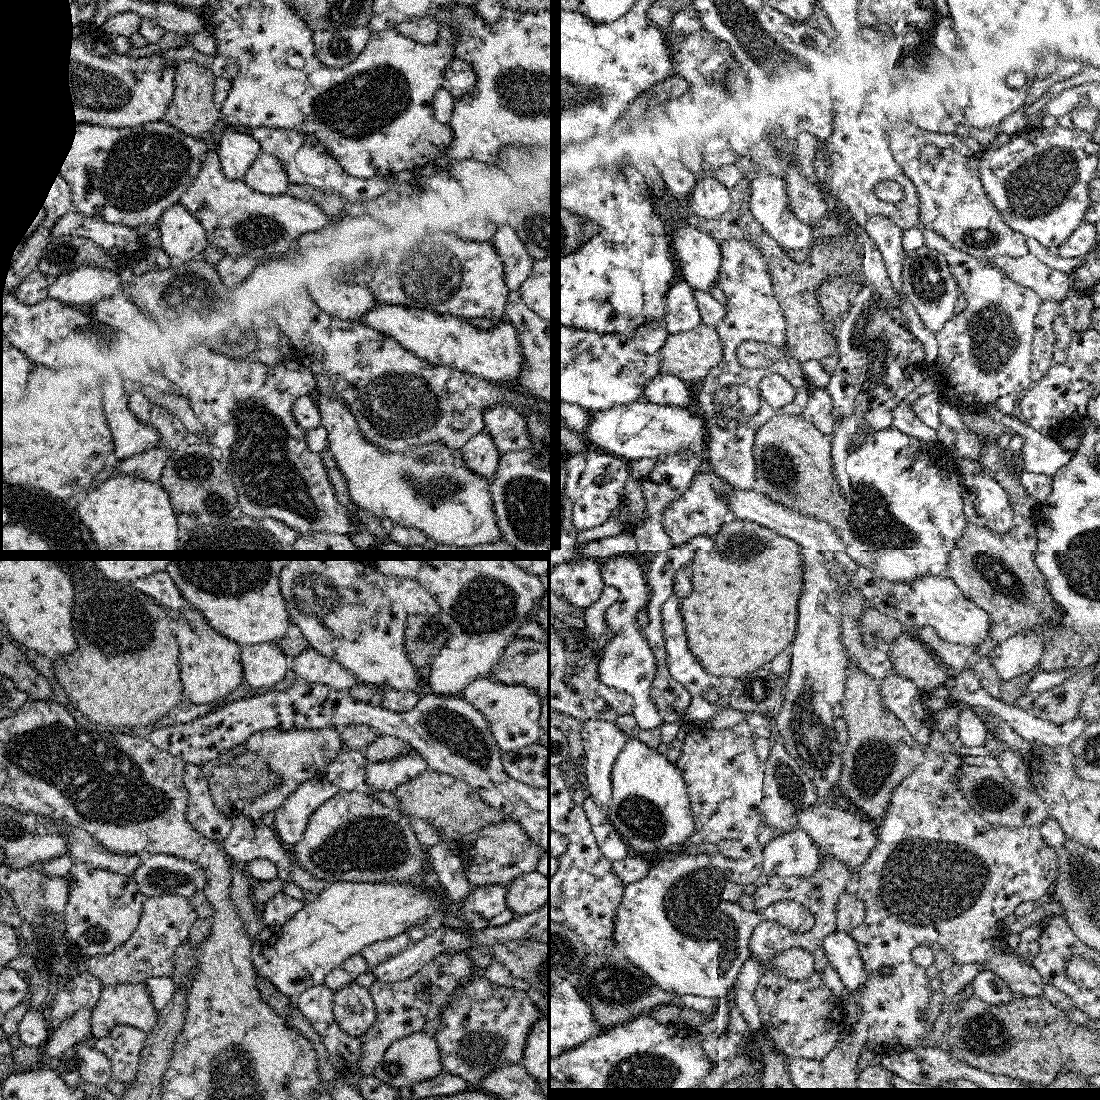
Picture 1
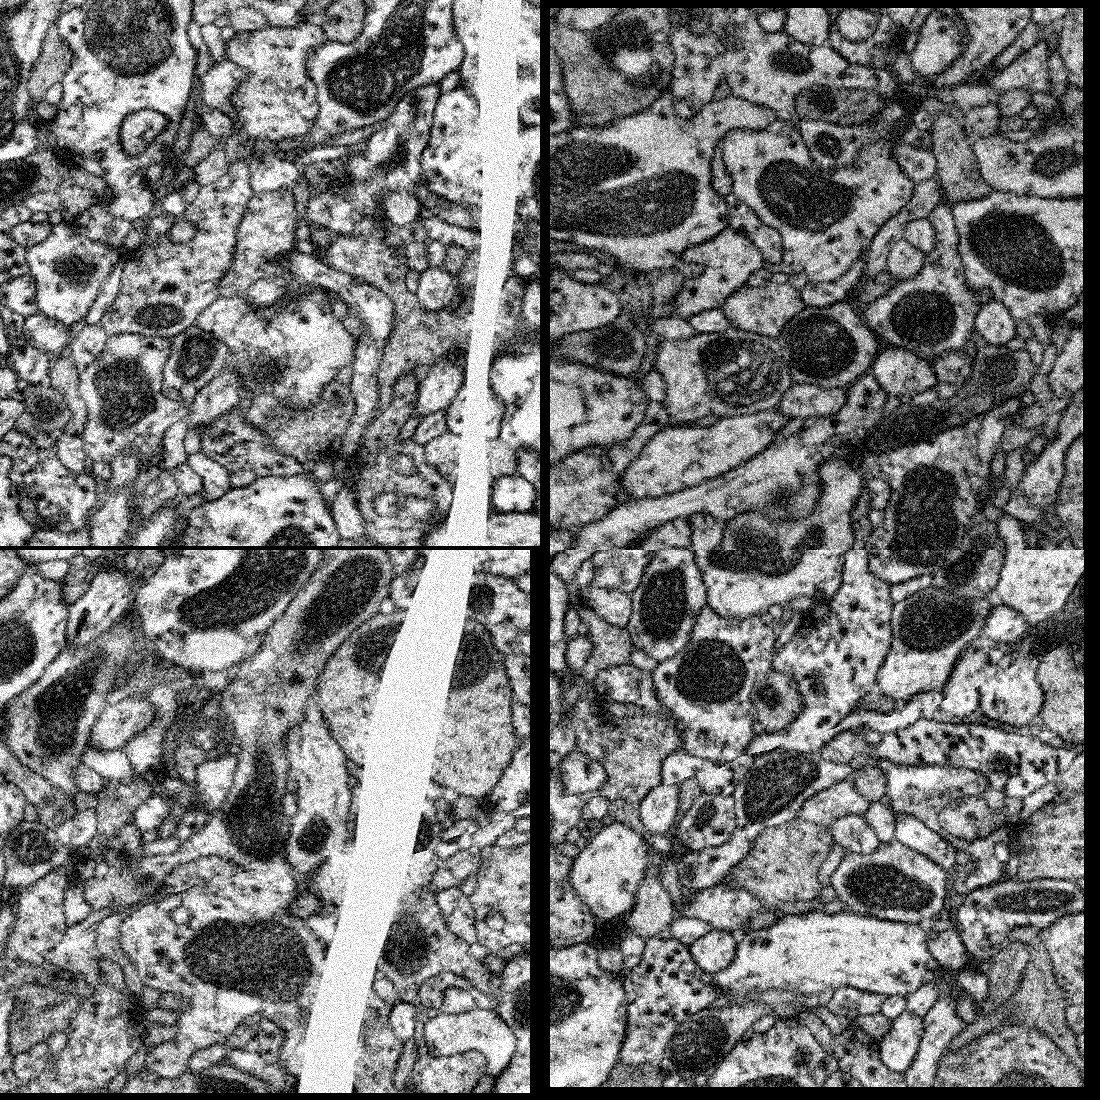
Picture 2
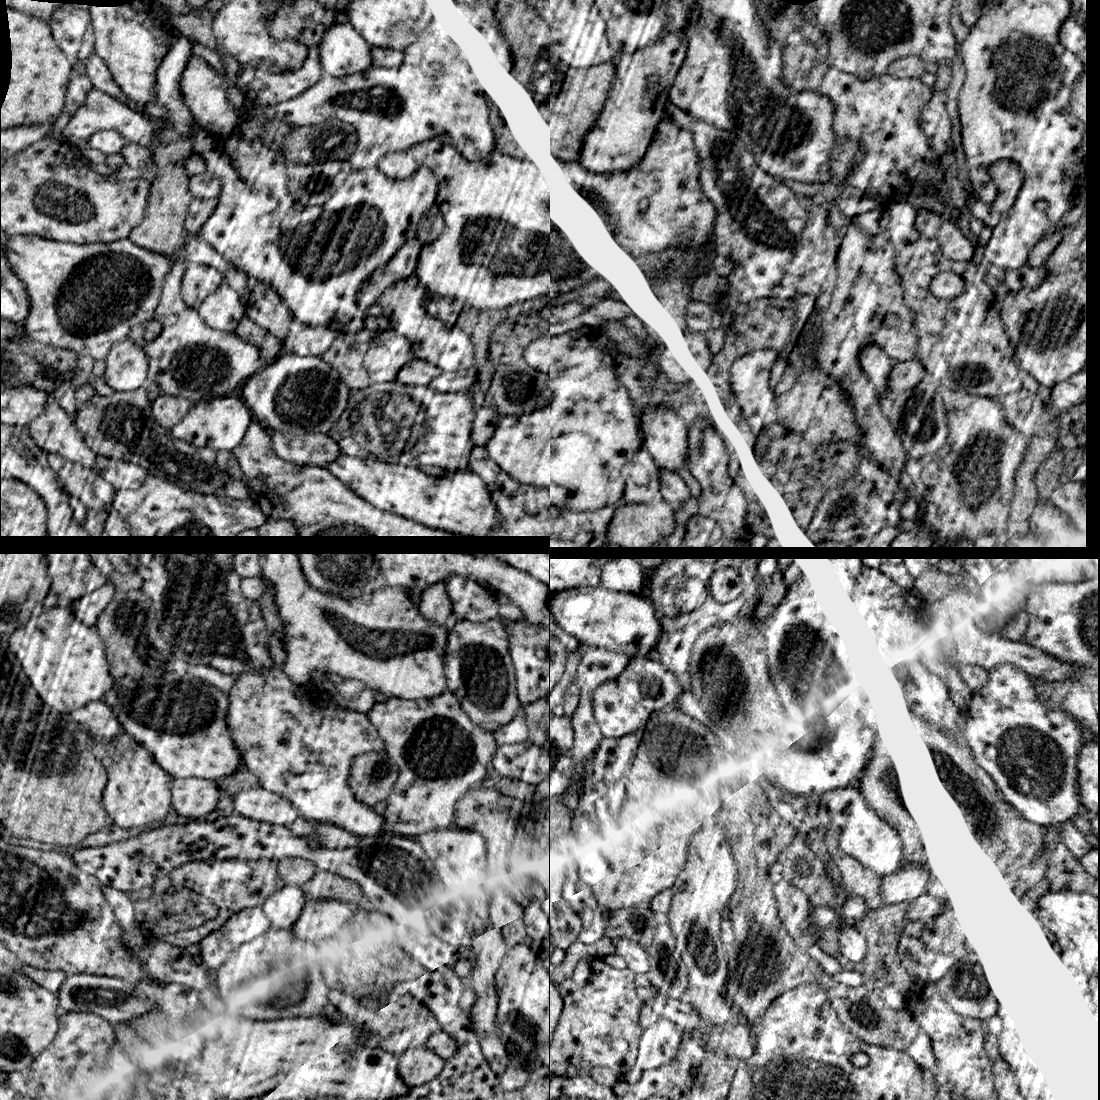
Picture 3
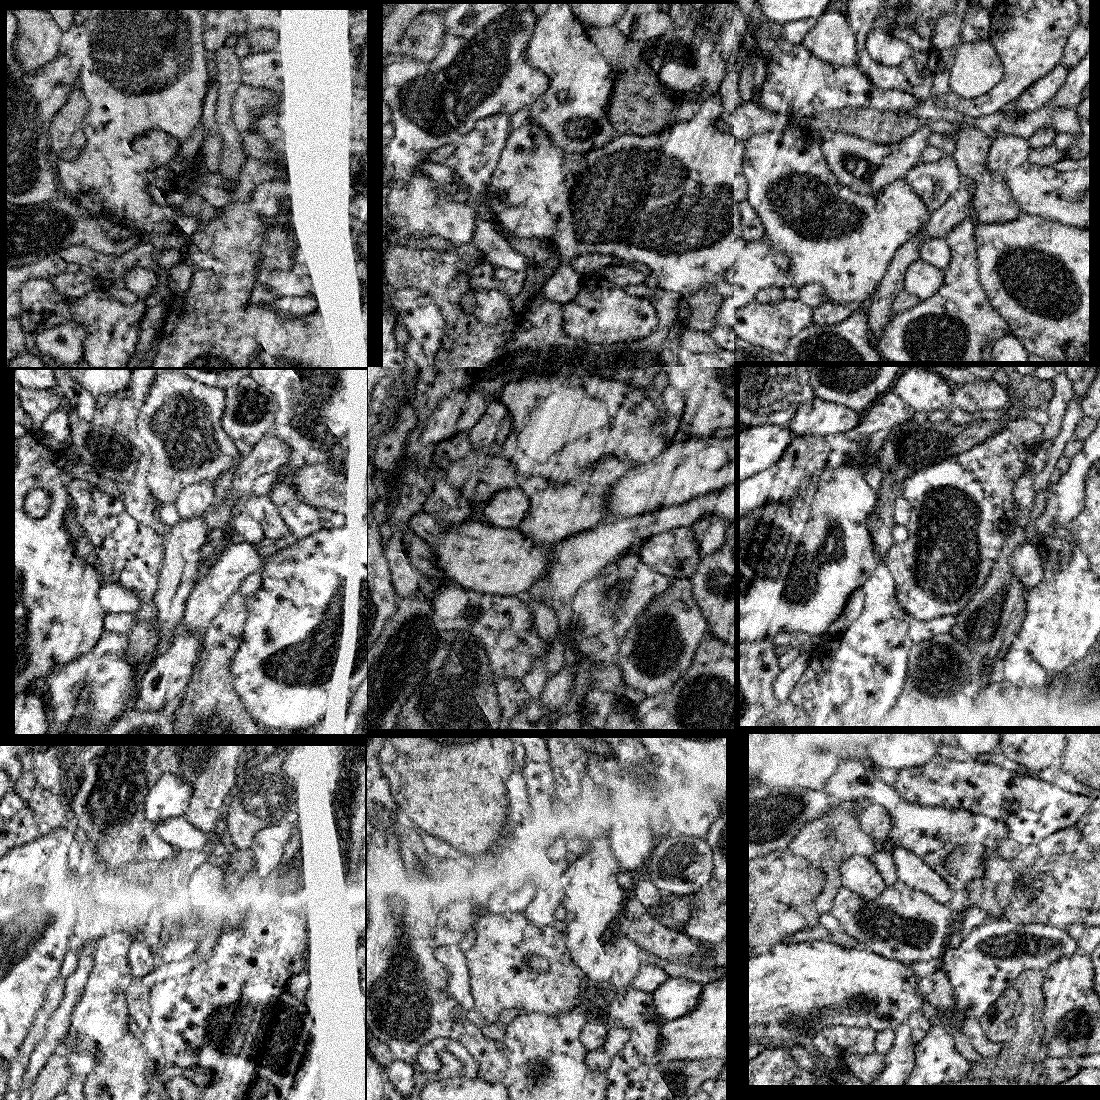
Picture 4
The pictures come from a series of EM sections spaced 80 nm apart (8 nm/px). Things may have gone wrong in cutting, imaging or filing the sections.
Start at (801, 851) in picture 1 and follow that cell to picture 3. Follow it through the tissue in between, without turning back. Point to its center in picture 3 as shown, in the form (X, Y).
(659, 1044)

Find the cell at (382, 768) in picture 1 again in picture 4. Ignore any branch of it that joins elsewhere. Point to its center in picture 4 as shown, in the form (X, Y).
(859, 876)

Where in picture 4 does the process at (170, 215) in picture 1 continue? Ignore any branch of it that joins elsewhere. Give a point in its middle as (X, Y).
(1009, 355)

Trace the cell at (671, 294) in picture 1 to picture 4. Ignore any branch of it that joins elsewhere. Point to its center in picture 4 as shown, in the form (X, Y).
(490, 436)

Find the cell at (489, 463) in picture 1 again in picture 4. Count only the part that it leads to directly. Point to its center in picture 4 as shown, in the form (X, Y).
(711, 531)

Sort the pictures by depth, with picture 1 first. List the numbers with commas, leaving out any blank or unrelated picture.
1, 3, 2, 4

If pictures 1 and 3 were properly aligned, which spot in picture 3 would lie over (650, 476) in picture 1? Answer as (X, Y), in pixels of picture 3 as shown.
(591, 658)

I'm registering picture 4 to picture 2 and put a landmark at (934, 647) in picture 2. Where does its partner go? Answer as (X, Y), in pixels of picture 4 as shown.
(954, 691)

